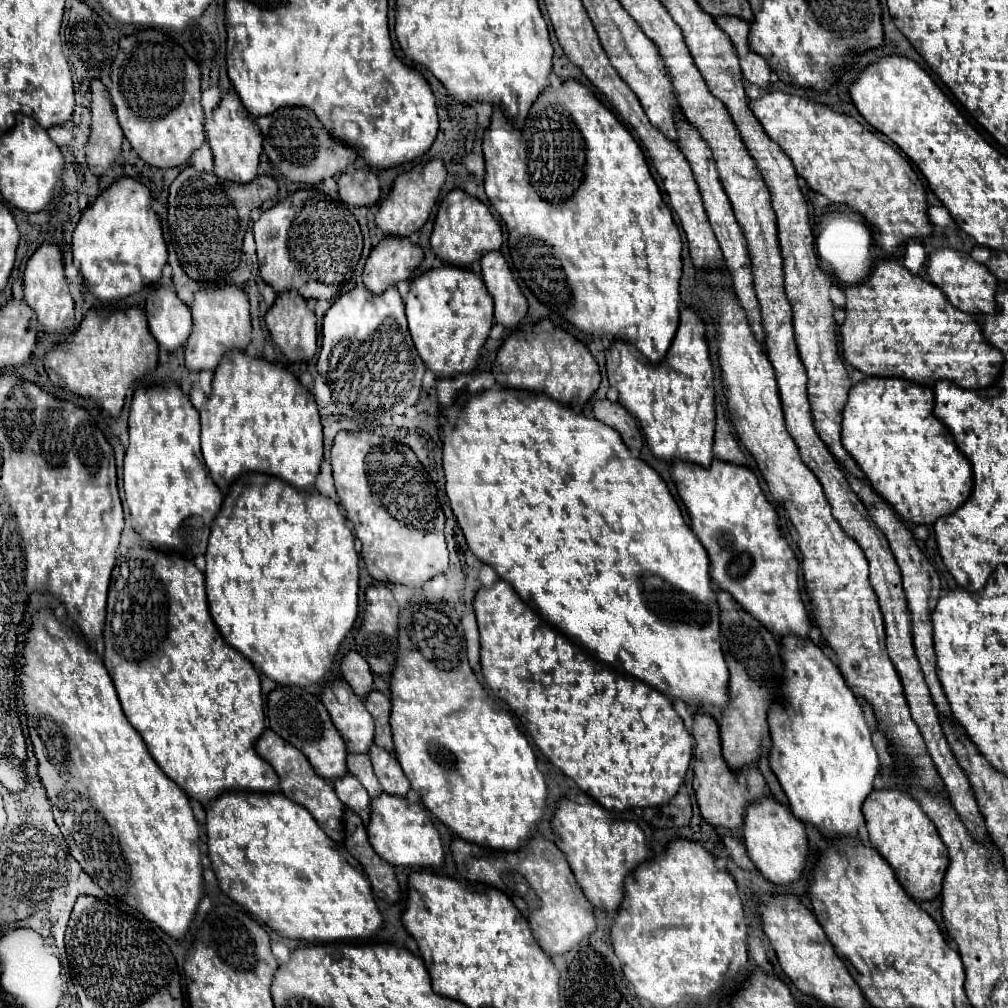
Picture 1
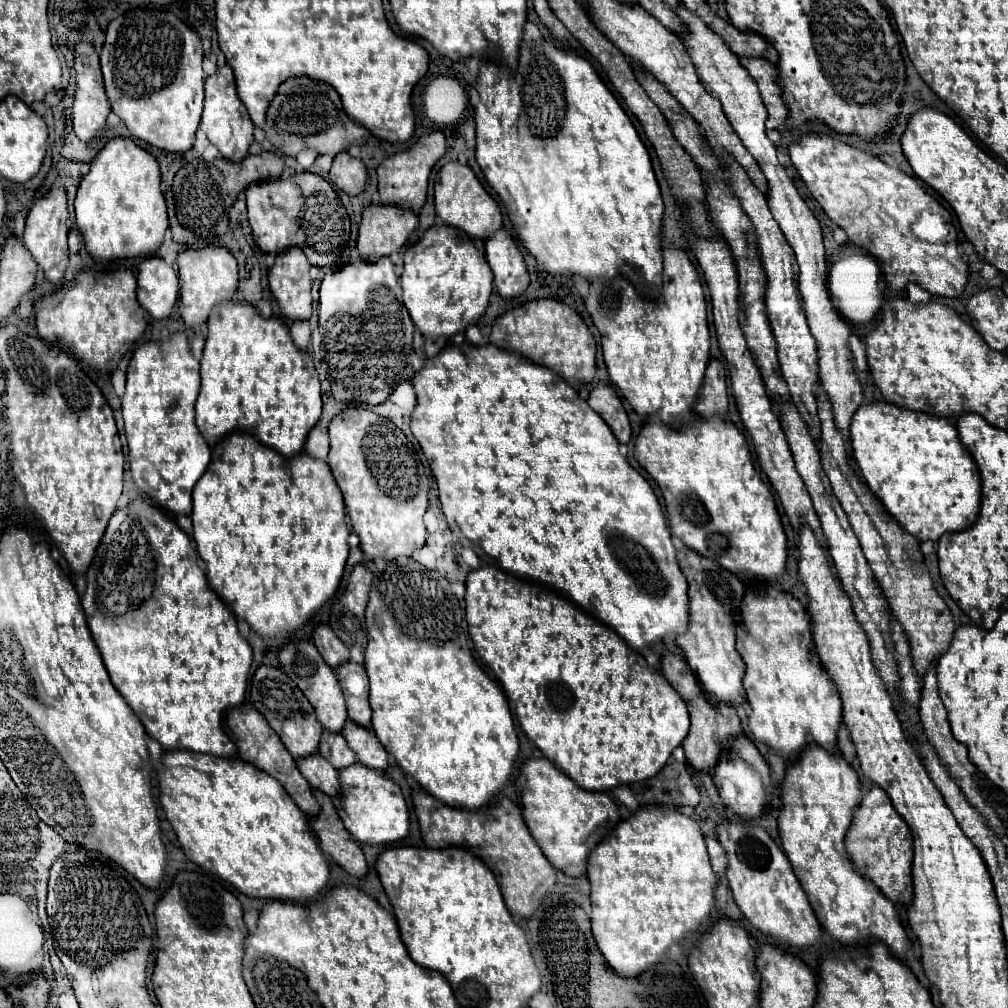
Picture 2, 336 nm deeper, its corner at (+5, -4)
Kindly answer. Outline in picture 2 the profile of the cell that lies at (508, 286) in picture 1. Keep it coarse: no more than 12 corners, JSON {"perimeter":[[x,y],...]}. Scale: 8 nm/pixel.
{"perimeter":[[506,230],[486,240],[502,298],[530,284],[520,248]]}

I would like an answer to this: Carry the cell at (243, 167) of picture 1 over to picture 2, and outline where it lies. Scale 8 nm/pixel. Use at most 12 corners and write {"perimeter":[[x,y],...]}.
{"perimeter":[[230,66],[206,78],[200,128],[226,160],[240,162],[254,122]]}

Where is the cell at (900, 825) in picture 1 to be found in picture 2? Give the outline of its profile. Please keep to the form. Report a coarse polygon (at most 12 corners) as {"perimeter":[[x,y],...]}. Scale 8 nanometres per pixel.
{"perimeter":[[874,786],[846,834],[854,866],[910,904],[914,836]]}

